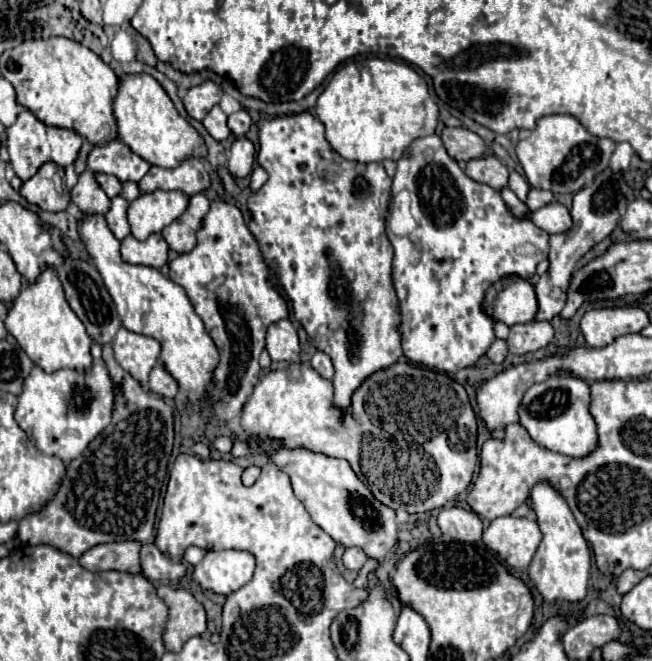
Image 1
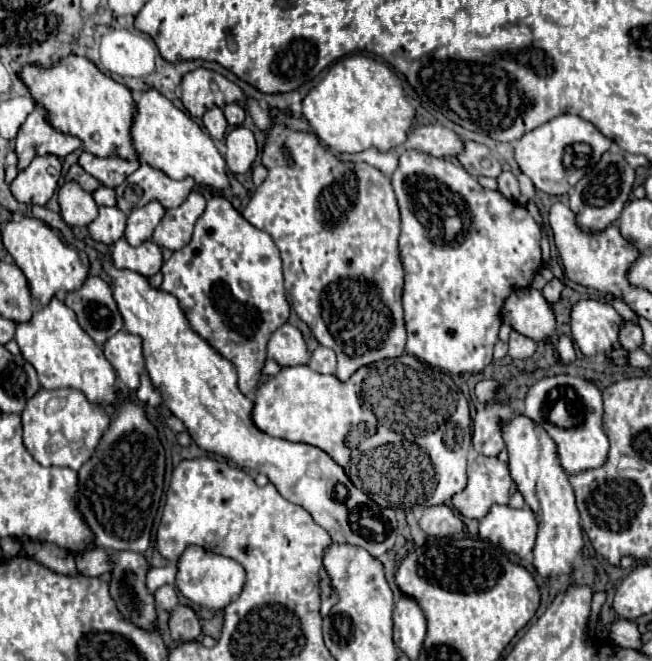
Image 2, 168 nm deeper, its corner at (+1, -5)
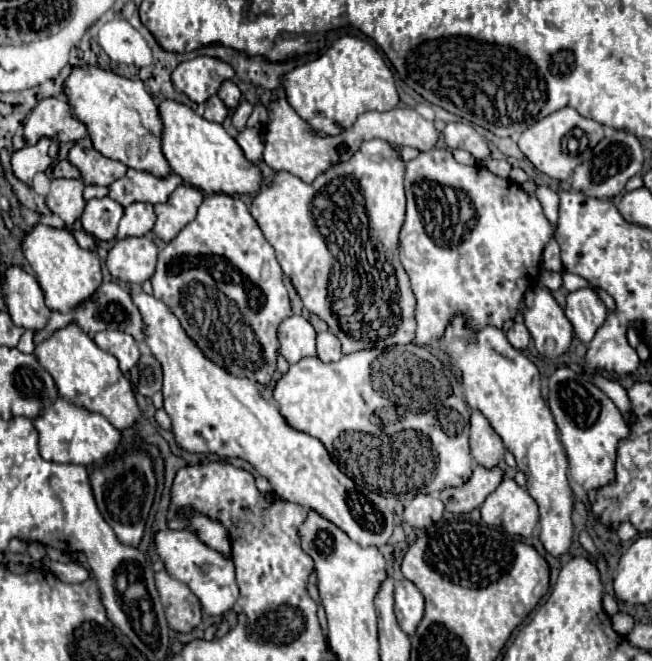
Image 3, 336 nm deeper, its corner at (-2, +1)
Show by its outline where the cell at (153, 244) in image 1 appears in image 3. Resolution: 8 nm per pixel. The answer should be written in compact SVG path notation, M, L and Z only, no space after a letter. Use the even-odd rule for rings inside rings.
M128 237L116 241L108 251L108 271L114 279L140 285L154 275L158 247L150 237Z

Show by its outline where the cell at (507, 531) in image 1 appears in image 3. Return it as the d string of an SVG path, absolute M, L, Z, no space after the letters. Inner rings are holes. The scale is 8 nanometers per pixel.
M504 479L482 505L482 521L502 527L510 535L530 537L538 525L538 505L526 489Z

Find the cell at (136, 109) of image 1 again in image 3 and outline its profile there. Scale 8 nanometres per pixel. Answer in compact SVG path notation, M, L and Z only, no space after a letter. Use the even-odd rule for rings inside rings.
M162 99L158 103L158 113L162 119L162 153L168 159L170 169L178 173L186 183L202 189L206 195L246 195L260 187L258 167L242 157L242 149L222 125L206 121L188 105L176 103L172 99Z

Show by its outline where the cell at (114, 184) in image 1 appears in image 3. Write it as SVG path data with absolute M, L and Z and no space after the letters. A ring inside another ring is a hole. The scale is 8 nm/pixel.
M58 161L58 165L52 171L52 179L66 177L66 179L80 179L80 171L70 161Z

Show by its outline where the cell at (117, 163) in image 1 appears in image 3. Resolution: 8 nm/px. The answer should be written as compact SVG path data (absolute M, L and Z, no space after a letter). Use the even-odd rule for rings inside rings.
M82 139L70 149L68 161L80 169L82 181L86 185L106 185L108 187L116 179L124 177L128 171L124 163L108 159L102 153L98 153L92 147L90 139Z

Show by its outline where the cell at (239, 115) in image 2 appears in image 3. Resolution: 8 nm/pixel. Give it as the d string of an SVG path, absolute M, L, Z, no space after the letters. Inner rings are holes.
M224 81L222 89L218 91L218 97L224 101L228 109L236 109L240 103L240 89L236 87L234 81Z

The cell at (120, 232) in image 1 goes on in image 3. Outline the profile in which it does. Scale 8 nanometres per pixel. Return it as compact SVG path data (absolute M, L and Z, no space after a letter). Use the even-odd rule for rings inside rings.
M110 197L104 199L90 199L84 213L82 225L84 231L100 241L110 241L118 233L118 223L124 215L124 209L112 201Z

